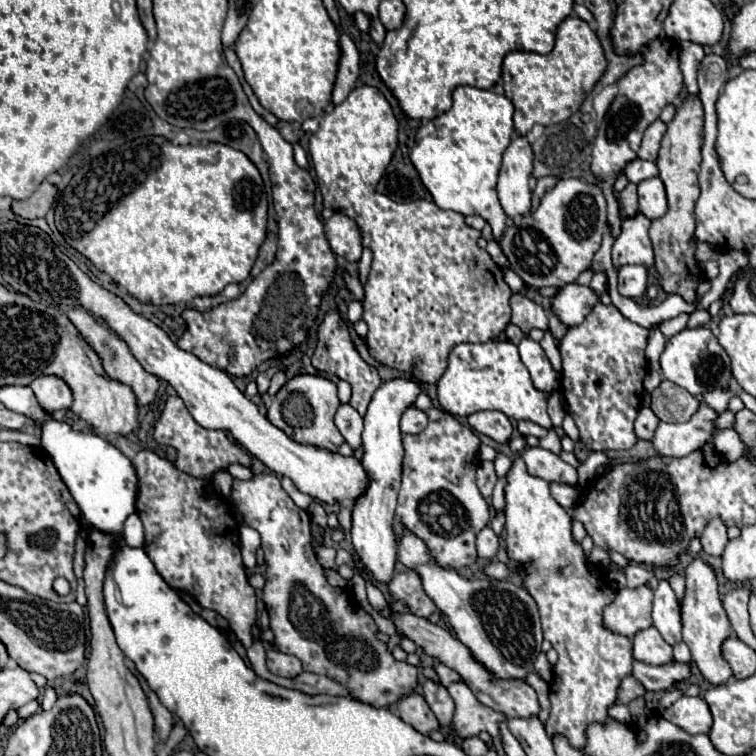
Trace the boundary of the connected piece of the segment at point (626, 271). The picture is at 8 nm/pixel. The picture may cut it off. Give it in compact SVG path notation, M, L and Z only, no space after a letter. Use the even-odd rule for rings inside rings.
M623 266L619 270L619 294L627 298L639 298L647 290L645 266Z

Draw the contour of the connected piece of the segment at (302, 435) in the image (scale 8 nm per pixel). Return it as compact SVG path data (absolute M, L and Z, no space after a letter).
M301 374L291 380L275 394L267 408L267 418L281 428L287 436L291 436L295 442L301 444L313 444L319 448L327 448L337 452L337 448L343 442L341 432L333 424L333 416L339 408L339 398L337 398L337 386L321 376L309 376Z

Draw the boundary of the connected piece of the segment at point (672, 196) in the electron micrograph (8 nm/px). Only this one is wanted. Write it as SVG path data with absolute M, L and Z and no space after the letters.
M685 98L677 108L675 118L661 140L661 150L657 158L659 176L667 190L669 210L663 218L651 222L651 244L655 250L655 268L659 270L659 284L667 294L679 294L685 302L693 302L697 296L697 286L707 280L703 266L695 258L695 202L699 198L697 172L701 164L701 144L703 144L703 106L699 98Z

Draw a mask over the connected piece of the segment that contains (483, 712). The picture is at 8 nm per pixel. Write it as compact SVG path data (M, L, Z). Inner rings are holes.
M453 682L447 690L449 690L451 698L455 700L455 714L453 714L451 724L447 728L441 728L445 738L449 740L449 736L455 734L455 736L465 740L465 738L473 738L481 730L485 730L493 736L497 748L501 750L499 726L497 724L501 720L505 720L505 716L483 706L463 682Z

